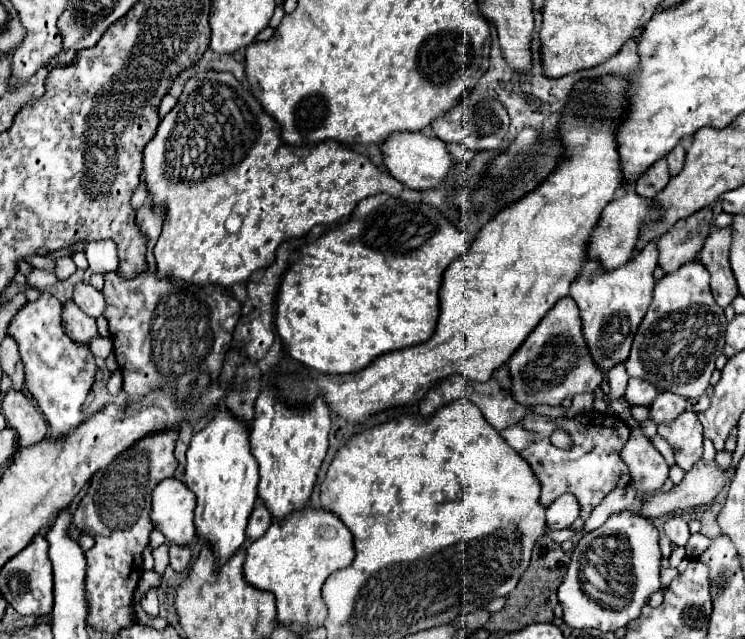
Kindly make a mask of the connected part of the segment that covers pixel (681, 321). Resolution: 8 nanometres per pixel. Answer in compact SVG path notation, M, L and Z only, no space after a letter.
M693 260L693 264L657 280L653 302L639 324L625 368L629 376L651 382L659 392L669 390L685 398L699 398L705 394L715 360L723 352L725 328L723 308L709 292L709 272L705 272L701 260Z

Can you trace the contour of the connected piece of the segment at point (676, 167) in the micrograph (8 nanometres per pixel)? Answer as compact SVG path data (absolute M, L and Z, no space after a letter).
M675 146L675 148L665 156L665 160L669 162L669 172L671 172L671 176L677 176L677 174L681 172L683 164L685 164L685 150L683 150L683 146Z

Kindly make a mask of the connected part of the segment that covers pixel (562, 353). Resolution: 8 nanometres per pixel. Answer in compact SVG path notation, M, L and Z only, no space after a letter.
M571 296L561 298L545 314L537 328L527 336L525 344L521 344L521 348L517 348L517 352L509 358L509 370L513 376L511 394L521 404L559 406L563 398L593 392L601 384L603 372L589 356L589 346L585 344L581 328L581 312Z

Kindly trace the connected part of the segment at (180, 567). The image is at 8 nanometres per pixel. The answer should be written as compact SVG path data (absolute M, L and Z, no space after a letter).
M171 544L169 558L171 558L171 568L175 572L185 572L189 568L189 562L191 562L191 550L187 546Z

